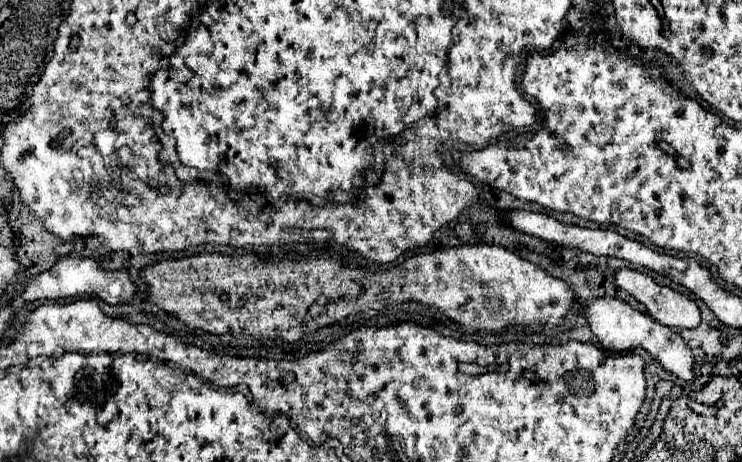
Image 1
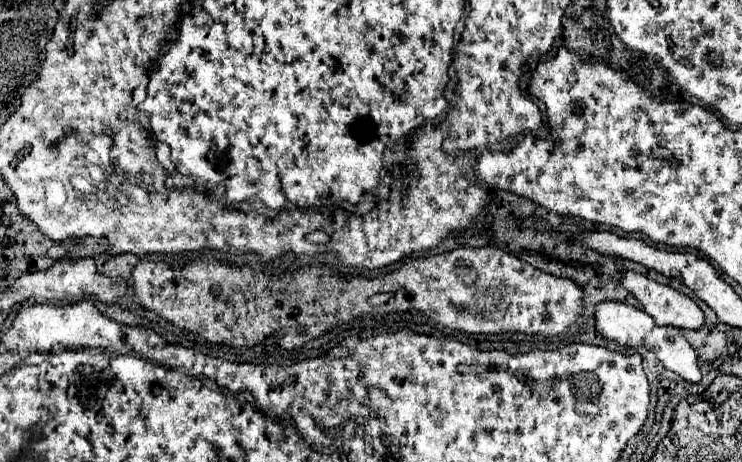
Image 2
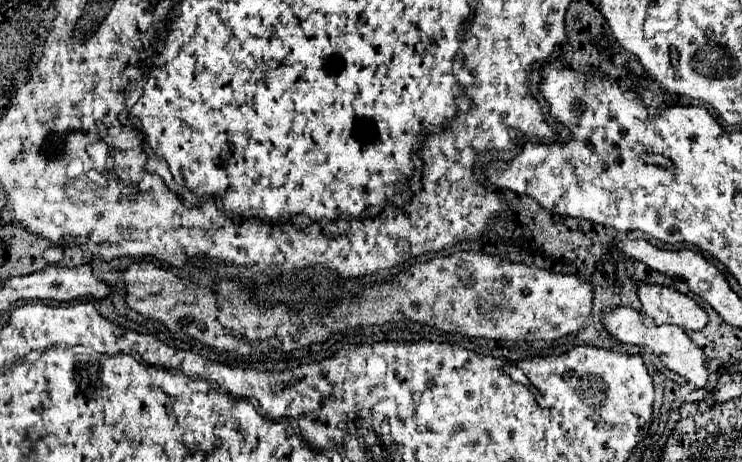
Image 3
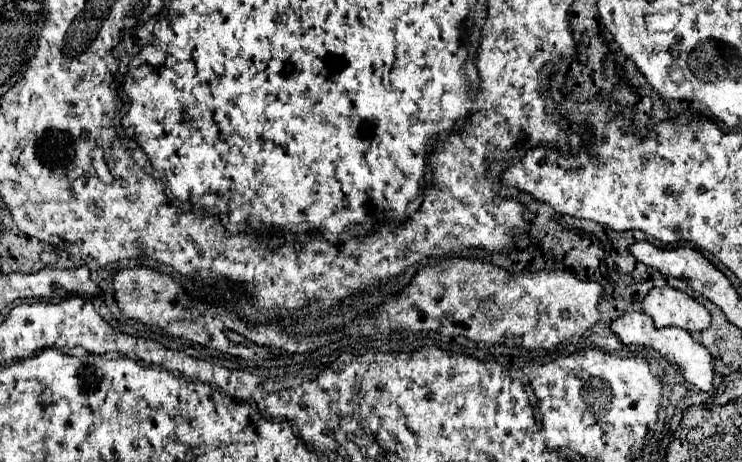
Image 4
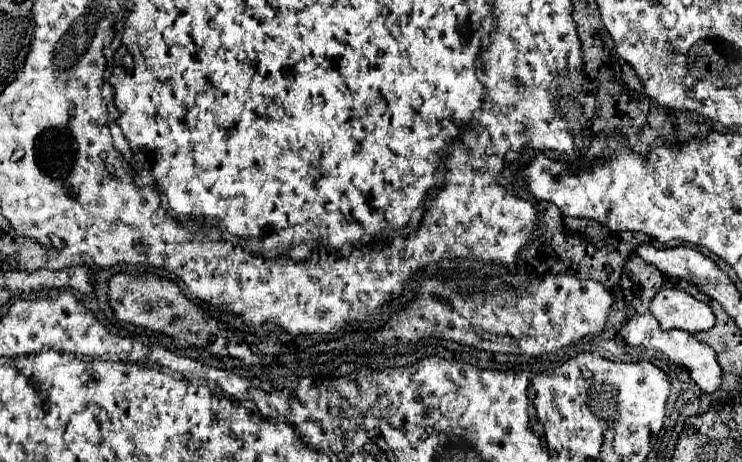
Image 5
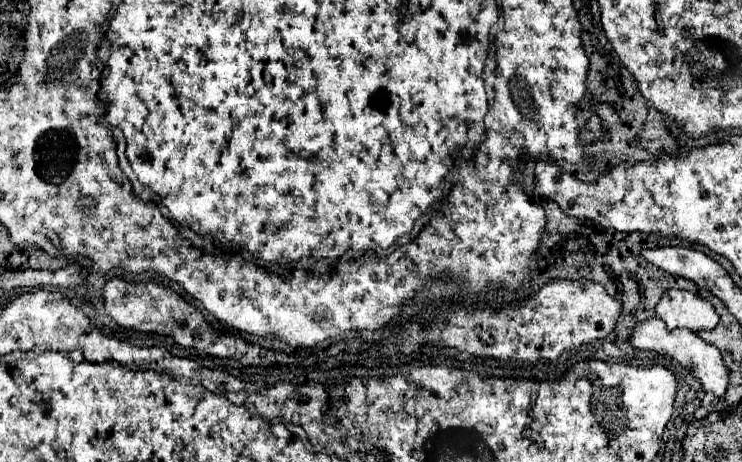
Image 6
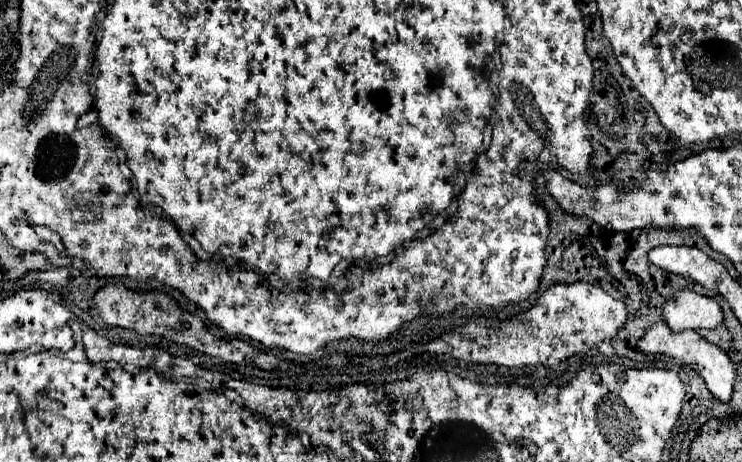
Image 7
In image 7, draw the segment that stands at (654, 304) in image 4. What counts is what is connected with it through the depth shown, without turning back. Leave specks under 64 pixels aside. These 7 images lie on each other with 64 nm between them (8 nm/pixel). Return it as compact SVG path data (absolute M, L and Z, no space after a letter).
M680 290L662 304L662 318L672 330L700 330L722 324L722 310L714 298Z

